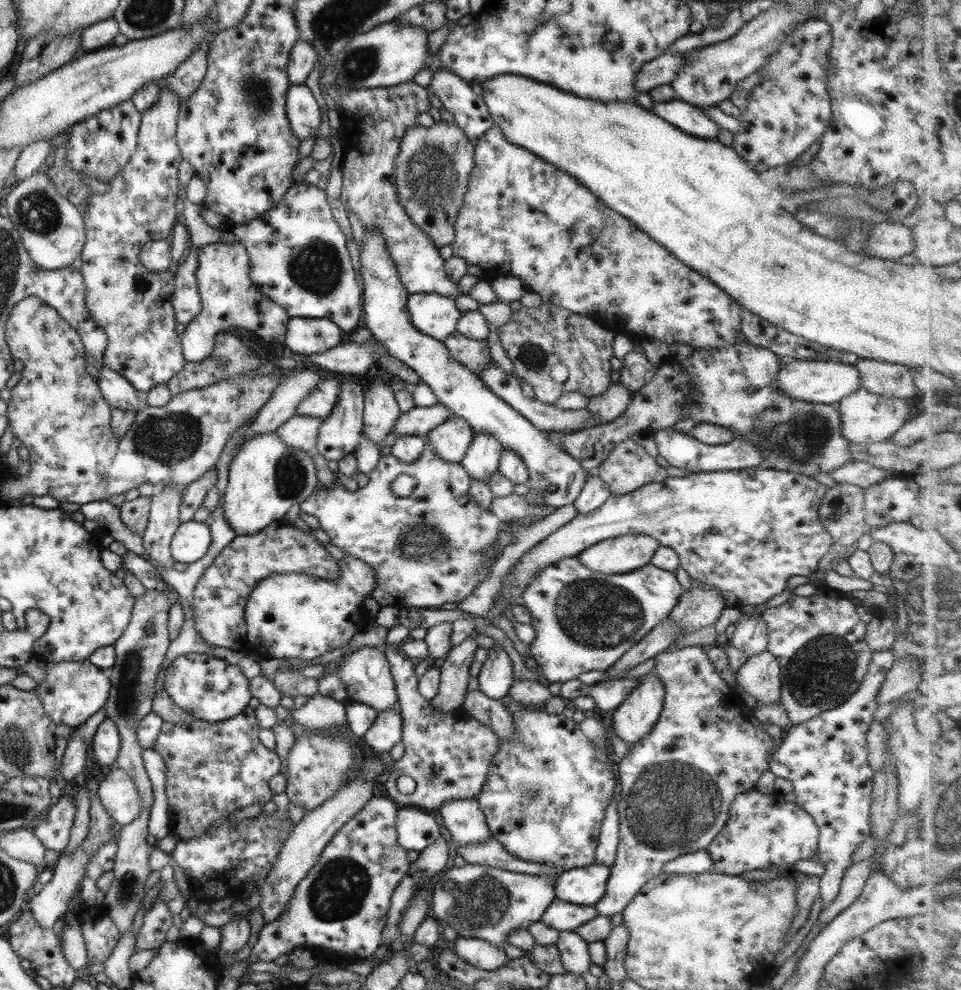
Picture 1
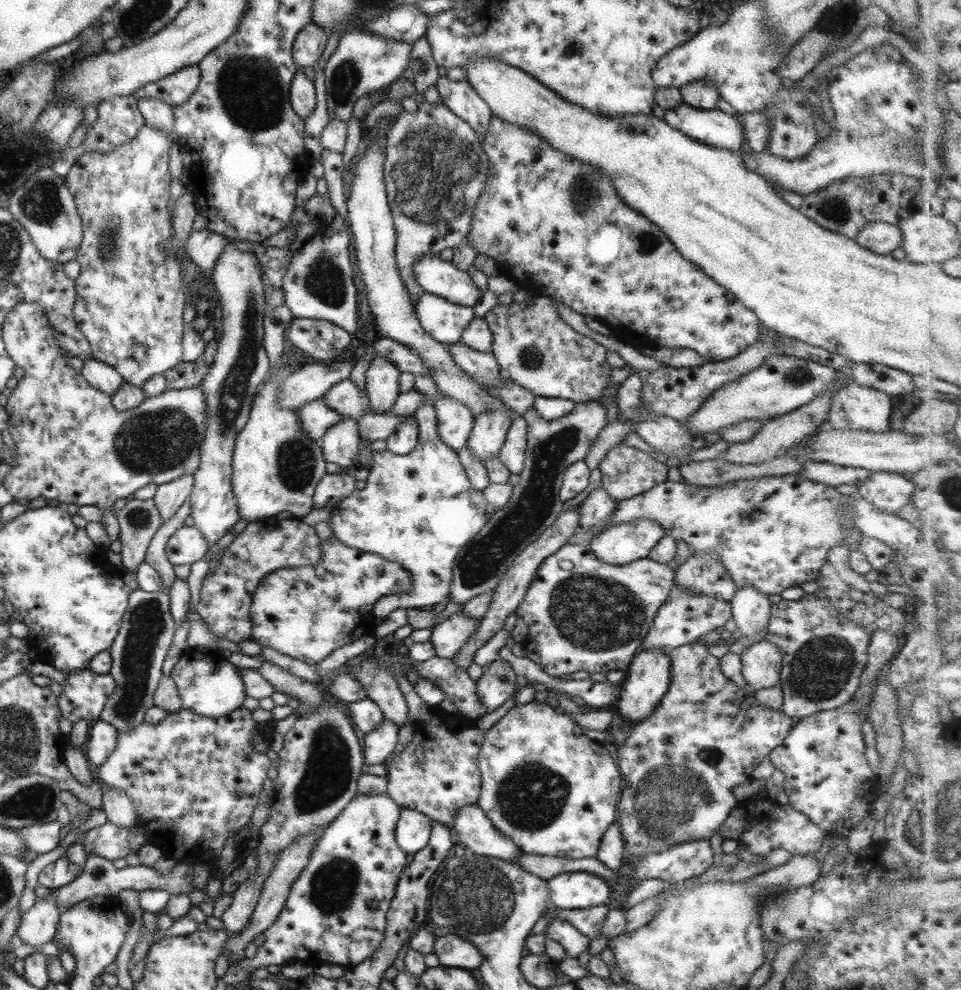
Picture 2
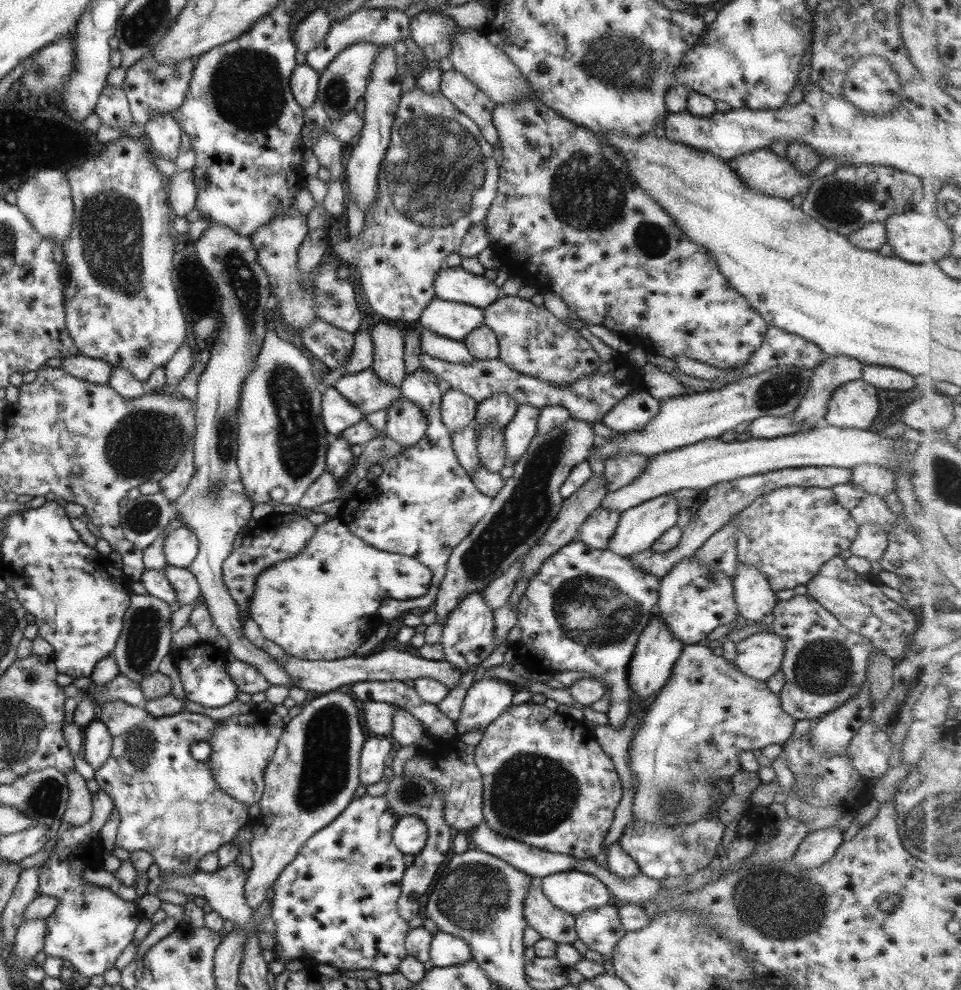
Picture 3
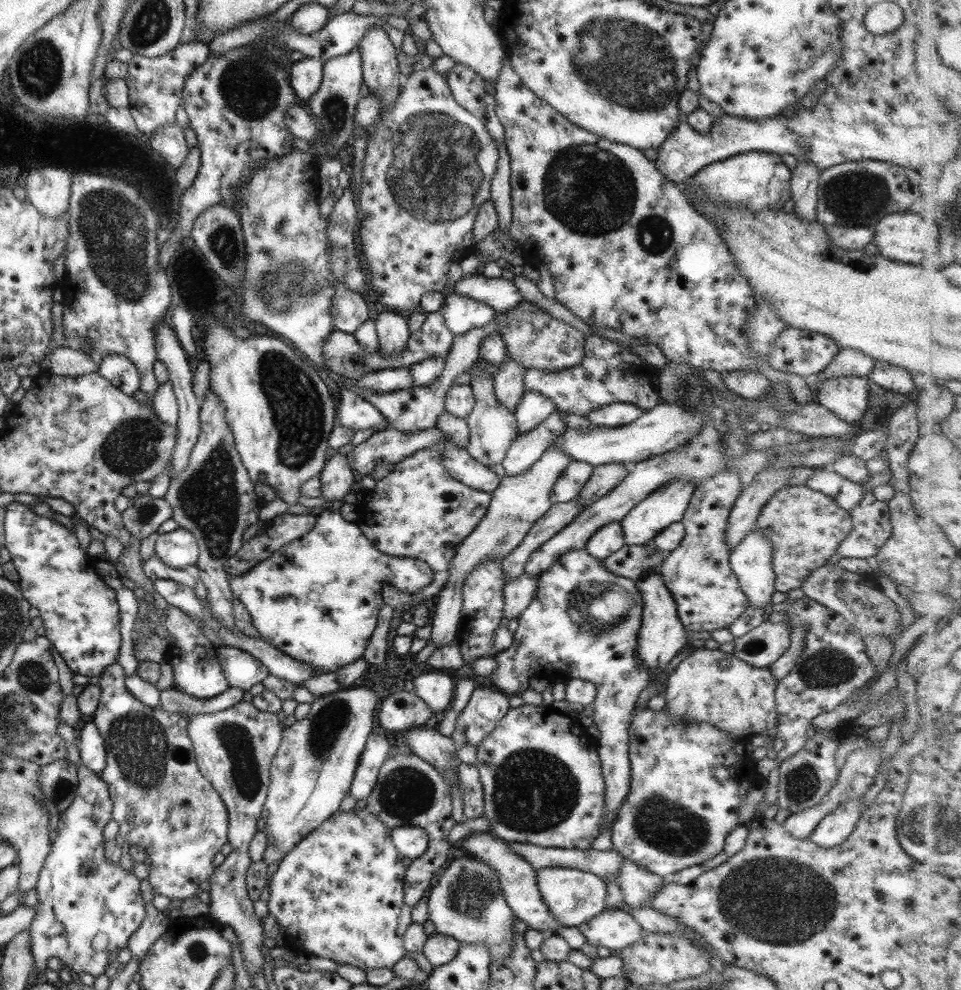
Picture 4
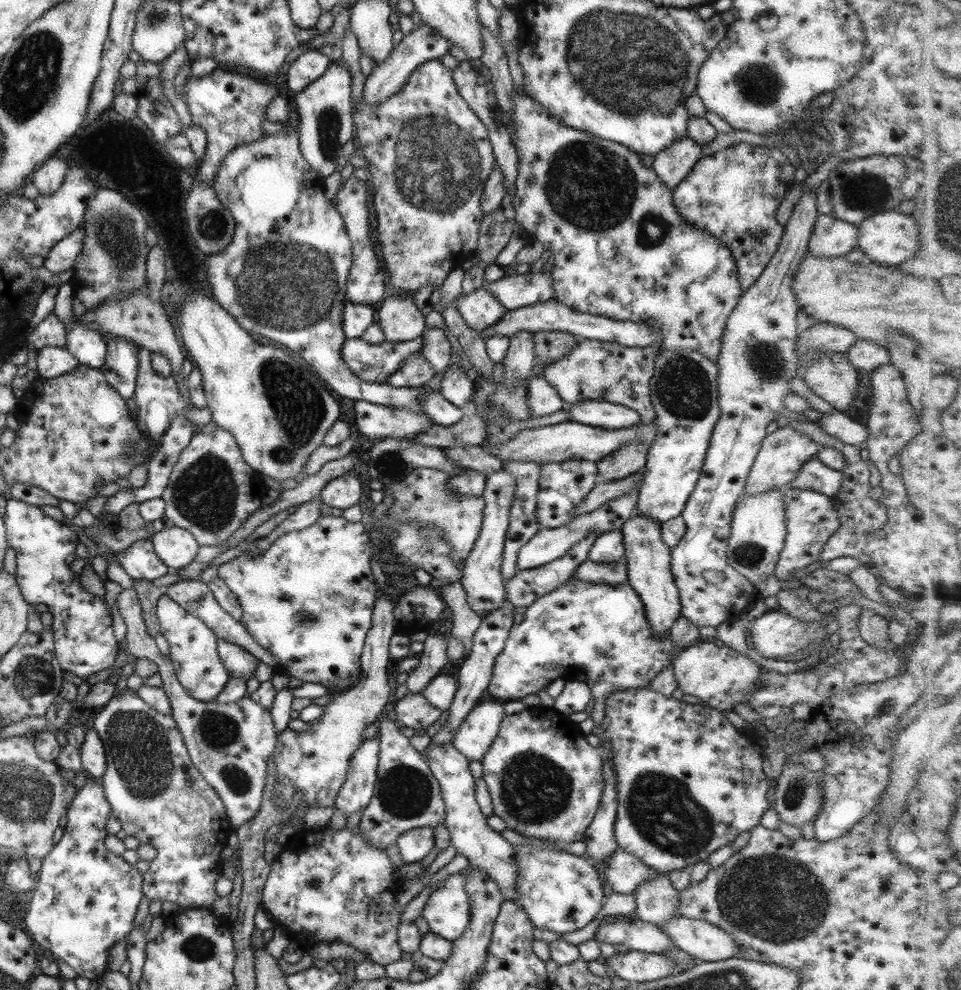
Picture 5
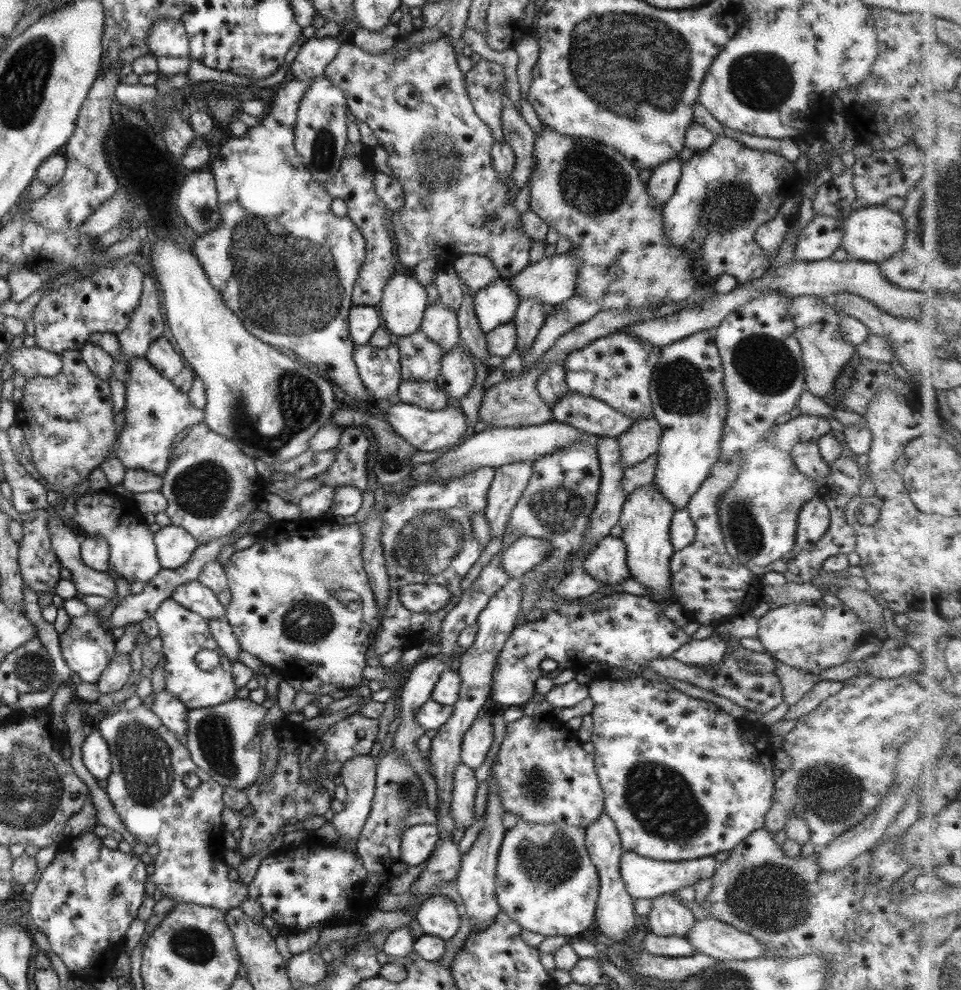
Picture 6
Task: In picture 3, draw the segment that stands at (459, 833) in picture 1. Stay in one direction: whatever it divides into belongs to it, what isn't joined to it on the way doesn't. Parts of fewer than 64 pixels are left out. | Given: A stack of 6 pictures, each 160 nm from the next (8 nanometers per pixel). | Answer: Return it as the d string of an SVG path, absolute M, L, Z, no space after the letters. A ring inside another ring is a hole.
M481 820L475 828L469 830L467 836L470 847L498 858L499 860L506 862L509 866L515 868L515 870L520 870L530 877L543 878L548 874L573 870L574 868L572 868L572 866L577 861L581 861L581 859L573 858L568 854L557 854L539 850L538 848L523 844L522 842L506 838L506 836L503 836L502 834L489 830L487 824L485 824L483 820Z

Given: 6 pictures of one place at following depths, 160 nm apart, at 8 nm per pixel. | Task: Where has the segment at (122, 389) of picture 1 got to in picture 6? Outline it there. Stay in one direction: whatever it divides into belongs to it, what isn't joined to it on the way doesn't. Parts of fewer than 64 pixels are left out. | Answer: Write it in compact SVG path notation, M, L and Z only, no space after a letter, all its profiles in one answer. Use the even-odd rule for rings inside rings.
M21 347L18 350L11 351L6 362L11 364L13 374L17 373L25 379L35 376L51 378L55 376L62 367L60 354L55 354L39 348Z

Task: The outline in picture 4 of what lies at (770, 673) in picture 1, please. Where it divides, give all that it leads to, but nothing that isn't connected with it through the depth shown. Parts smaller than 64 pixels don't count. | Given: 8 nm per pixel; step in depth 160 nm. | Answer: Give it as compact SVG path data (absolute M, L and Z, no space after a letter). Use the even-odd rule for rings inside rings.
M765 618L759 626L756 626L753 630L748 630L747 634L734 638L732 643L733 648L730 653L735 658L755 668L768 668L789 648L790 631L783 622L770 623Z

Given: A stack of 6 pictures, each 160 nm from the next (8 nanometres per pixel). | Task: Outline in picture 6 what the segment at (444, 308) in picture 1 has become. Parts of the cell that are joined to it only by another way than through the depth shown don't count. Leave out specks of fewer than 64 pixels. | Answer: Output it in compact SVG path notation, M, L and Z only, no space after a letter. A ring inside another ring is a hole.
M499 278L478 290L472 305L481 332L485 334L511 321L518 304L519 300L508 286L508 280Z

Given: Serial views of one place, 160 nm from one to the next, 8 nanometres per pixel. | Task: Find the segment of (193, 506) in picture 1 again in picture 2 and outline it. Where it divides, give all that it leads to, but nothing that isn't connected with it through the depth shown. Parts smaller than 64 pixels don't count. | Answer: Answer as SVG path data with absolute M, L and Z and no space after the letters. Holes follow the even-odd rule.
M185 499L176 513L167 519L165 524L161 524L151 537L143 563L148 564L157 572L161 579L160 587L155 592L145 592L136 588L129 593L128 605L121 617L118 633L107 650L112 658L108 674L111 679L115 680L115 688L107 697L98 720L107 722L117 732L135 729L144 722L145 712L154 706L152 698L162 676L161 662L171 644L171 636L175 628L168 606L169 587L176 577L171 569L172 564L167 560L165 547L169 536L185 524L185 518L191 514L191 507L191 503Z

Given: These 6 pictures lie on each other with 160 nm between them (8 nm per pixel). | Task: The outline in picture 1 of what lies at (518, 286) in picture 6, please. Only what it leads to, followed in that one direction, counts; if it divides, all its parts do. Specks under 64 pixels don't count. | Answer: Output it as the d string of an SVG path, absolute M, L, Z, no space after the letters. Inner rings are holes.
M327 65L318 78L320 92L334 102L340 118L339 140L343 149L340 158L341 188L339 202L345 211L355 215L361 228L375 229L386 248L389 259L395 264L399 282L408 294L440 294L454 299L459 296L457 282L447 278L444 261L433 242L413 224L397 202L393 182L394 162L400 138L412 126L417 126L417 114L429 110L429 94L412 80L395 86L347 90L337 87L333 65Z

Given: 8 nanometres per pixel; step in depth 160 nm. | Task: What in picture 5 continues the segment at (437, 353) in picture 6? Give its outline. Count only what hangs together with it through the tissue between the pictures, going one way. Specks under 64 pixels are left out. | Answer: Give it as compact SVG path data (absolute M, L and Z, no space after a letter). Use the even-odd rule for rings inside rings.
M419 352L410 354L401 366L393 371L386 383L393 388L416 387L425 384L434 374L430 364L424 360Z

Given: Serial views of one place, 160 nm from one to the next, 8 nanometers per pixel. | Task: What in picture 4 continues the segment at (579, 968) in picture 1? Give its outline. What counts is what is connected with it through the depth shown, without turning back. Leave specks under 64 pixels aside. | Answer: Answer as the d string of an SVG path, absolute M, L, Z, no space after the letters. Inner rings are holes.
M471 831L461 840L461 846L455 853L473 857L479 862L490 866L498 876L498 886L502 890L503 898L514 916L522 920L529 928L538 930L546 935L552 934L552 930L561 928L562 924L556 921L547 905L541 898L536 883L536 872L520 856L517 856L505 840L501 840L489 832Z

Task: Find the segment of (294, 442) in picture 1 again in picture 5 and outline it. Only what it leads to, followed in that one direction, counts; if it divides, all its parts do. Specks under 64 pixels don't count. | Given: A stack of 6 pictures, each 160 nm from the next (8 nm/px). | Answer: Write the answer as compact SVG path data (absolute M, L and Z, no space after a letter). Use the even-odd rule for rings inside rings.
M360 400L352 403L354 432L367 439L397 438L413 442L421 431L433 425L423 412L389 408Z

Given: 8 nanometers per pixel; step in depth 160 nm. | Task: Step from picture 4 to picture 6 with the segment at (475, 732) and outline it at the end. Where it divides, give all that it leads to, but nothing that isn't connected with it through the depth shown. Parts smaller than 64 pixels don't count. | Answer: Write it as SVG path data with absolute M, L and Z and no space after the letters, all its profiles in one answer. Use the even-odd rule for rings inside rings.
M486 713L481 718L475 718L471 728L463 735L460 746L460 763L472 771L484 762L489 746L493 742L493 713Z

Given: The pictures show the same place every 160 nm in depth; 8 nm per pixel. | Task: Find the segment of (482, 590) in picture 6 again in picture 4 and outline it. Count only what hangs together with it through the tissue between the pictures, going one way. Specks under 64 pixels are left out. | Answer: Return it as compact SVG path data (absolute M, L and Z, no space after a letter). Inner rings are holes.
M555 411L542 420L533 430L521 434L510 444L506 457L500 462L506 476L517 476L532 466L541 453L559 438L566 428L562 414Z

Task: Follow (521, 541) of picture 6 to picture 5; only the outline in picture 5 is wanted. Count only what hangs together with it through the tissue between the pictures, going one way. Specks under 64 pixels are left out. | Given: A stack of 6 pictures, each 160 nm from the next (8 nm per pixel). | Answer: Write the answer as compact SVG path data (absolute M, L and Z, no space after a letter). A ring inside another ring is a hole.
M631 489L629 492L618 496L617 498L605 501L599 508L591 512L573 517L567 524L557 528L541 528L520 547L516 558L516 568L519 570L529 570L543 566L552 560L561 558L577 541L592 534L592 532L604 533L613 529L621 528L622 524L635 513L638 495L637 489Z

